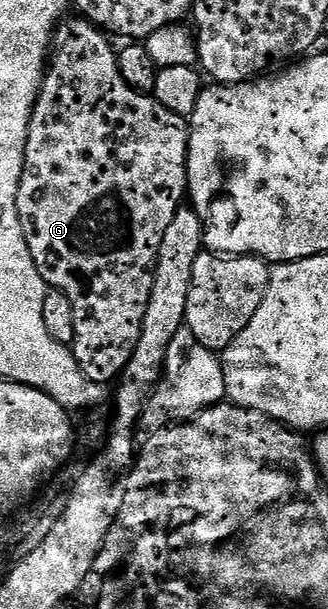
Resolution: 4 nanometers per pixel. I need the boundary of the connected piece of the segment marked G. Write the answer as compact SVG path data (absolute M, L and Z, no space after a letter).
M73 16L58 25L53 36L51 57L47 63L45 78L41 81L41 91L31 112L25 149L25 167L17 197L19 220L25 233L27 248L35 260L35 268L39 268L39 276L43 276L47 284L55 283L56 289L62 290L75 308L75 336L71 343L75 360L81 371L89 377L90 382L102 384L113 384L120 379L135 352L135 344L139 344L143 316L147 316L147 304L151 300L151 292L155 284L159 244L163 244L163 235L167 233L167 227L171 224L171 220L175 220L175 212L182 209L187 198L189 177L185 165L189 155L191 129L190 119L186 115L171 112L171 108L163 108L163 104L159 104L159 100L152 94L139 92L131 88L127 80L123 80L123 72L119 72L117 50L109 42L112 42L110 35L101 27L93 25L88 18Z

